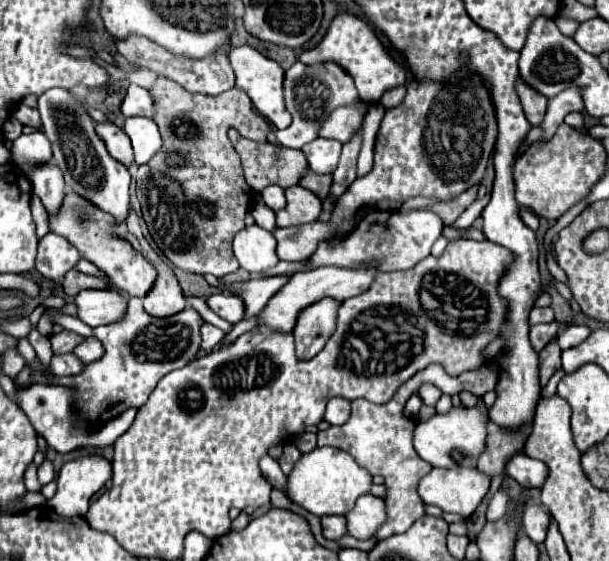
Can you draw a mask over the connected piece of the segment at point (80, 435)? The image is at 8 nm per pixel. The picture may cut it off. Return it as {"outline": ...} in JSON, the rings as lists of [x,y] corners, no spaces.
{"outline":[[[32,385],[28,389],[18,391],[18,403],[20,409],[30,417],[30,422],[40,429],[36,429],[50,447],[54,447],[60,453],[68,453],[72,449],[78,447],[102,447],[102,445],[110,445],[114,443],[134,421],[136,417],[136,409],[128,409],[124,411],[120,417],[114,417],[112,421],[108,421],[108,425],[100,425],[99,427],[88,428],[83,420],[77,420],[76,413],[72,412],[72,389],[64,387],[64,385]]]}

